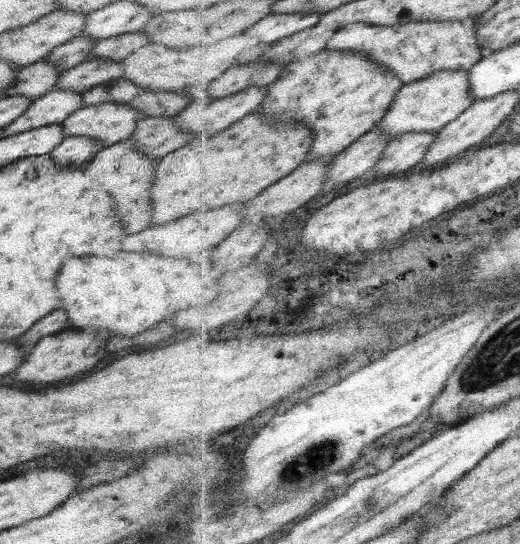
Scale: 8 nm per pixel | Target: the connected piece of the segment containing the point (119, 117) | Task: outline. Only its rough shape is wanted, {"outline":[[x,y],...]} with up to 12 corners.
{"outline":[[107,102],[79,107],[60,124],[67,136],[102,146],[130,138],[141,112]]}

